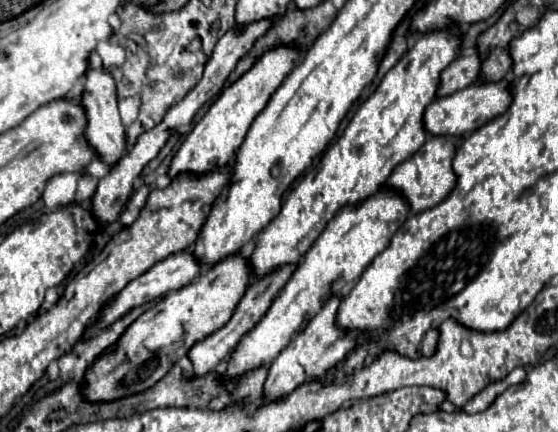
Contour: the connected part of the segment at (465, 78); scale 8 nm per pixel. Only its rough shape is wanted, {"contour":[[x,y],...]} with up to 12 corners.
{"contour":[[479,55],[455,59],[443,73],[439,97],[465,89],[479,77]]}

